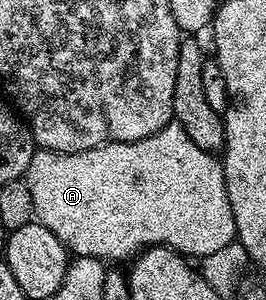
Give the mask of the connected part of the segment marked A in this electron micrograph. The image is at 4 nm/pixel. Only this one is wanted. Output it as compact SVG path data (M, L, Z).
M174 120L168 122L167 126L158 130L157 133L150 134L148 138L142 138L136 142L107 142L103 146L94 146L92 150L82 150L76 154L57 154L53 150L36 149L27 169L25 181L35 209L34 217L45 228L49 228L49 232L53 232L53 236L57 236L57 240L61 240L72 255L80 258L110 260L110 258L121 257L126 250L136 249L135 251L138 251L148 246L170 246L172 250L178 250L188 259L200 260L209 256L210 253L220 251L237 238L222 161L212 151L202 150L193 140L189 140L189 132L185 132L185 128L181 128Z

